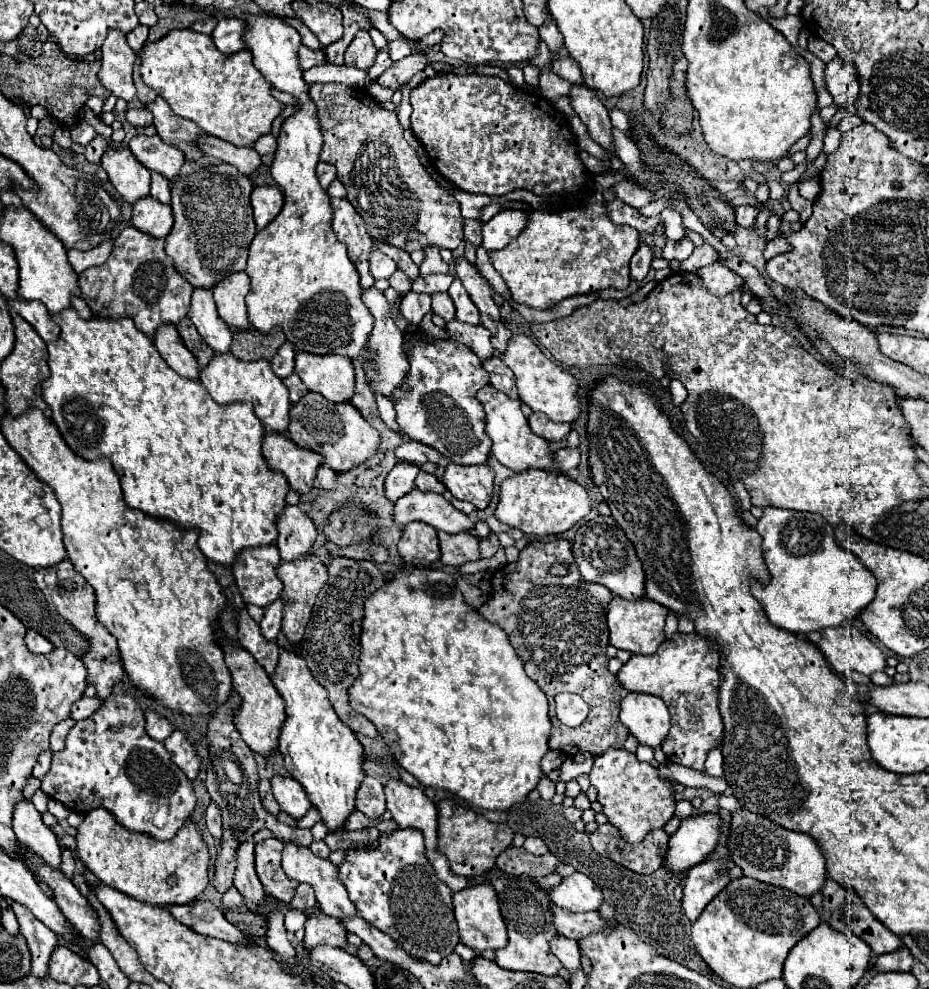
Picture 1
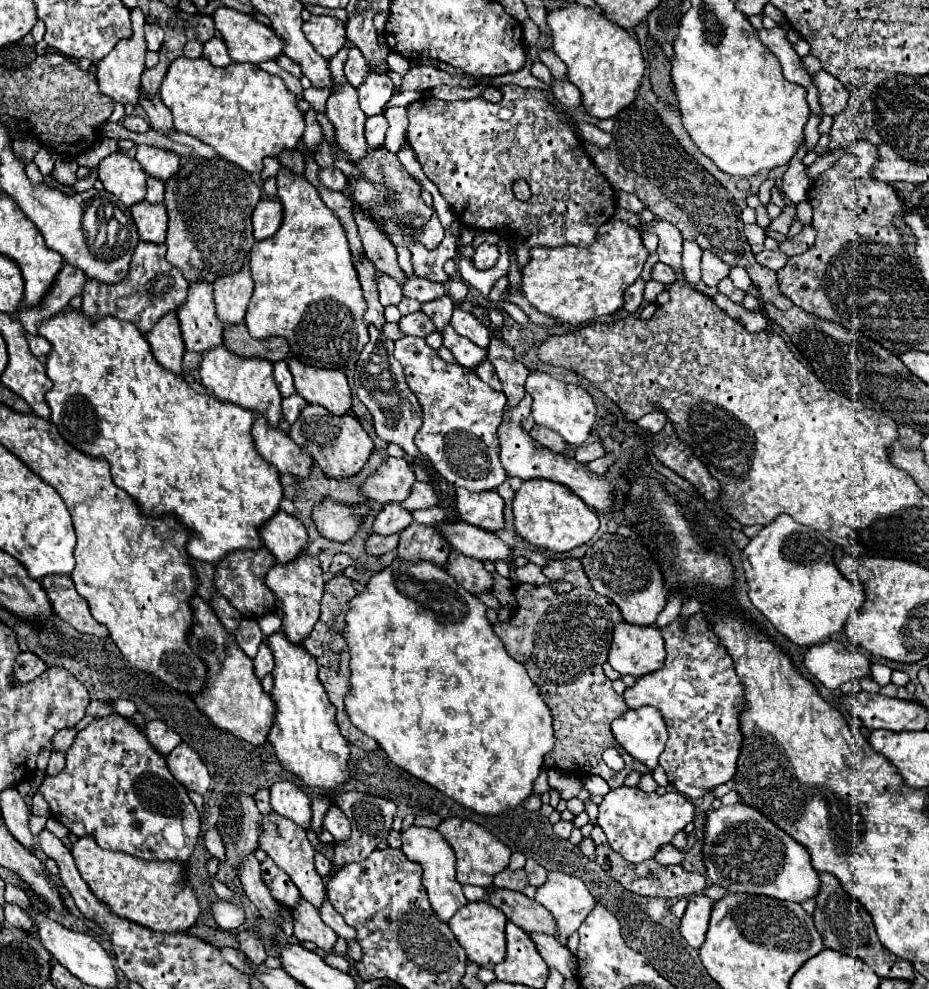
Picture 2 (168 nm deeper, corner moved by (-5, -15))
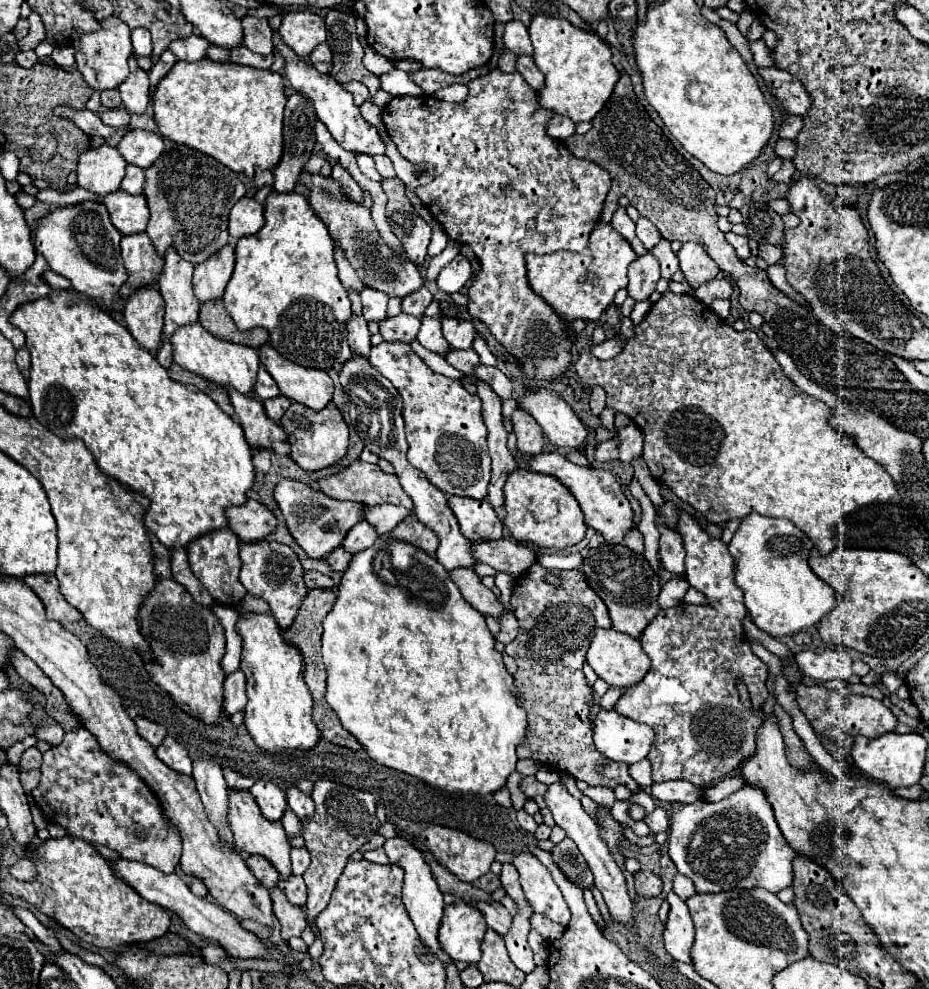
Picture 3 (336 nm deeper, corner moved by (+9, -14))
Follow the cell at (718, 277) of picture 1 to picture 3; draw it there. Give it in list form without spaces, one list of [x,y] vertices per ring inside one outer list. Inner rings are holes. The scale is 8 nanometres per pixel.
[[[713,278],[713,280],[705,282],[703,286],[699,286],[699,288],[693,292],[693,296],[695,296],[699,302],[707,304],[707,306],[709,306],[713,300],[717,300],[717,298],[729,300],[731,294],[733,294],[733,286],[731,286],[731,282],[725,280],[725,278],[721,278],[721,280],[719,280],[719,278]]]

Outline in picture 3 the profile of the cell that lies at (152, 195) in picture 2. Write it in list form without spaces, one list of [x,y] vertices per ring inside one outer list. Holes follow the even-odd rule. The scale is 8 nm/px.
[[[129,164],[125,170],[125,178],[121,182],[121,190],[129,192],[129,194],[141,194],[143,192],[143,184],[145,184],[145,170]]]

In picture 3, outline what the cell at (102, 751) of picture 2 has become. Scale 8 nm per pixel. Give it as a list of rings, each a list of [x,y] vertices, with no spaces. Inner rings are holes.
[[[87,728],[65,734],[65,740],[43,754],[41,780],[31,792],[47,822],[59,824],[67,834],[115,850],[121,858],[149,864],[173,874],[181,858],[181,838],[165,822],[153,792],[125,764],[109,758]]]

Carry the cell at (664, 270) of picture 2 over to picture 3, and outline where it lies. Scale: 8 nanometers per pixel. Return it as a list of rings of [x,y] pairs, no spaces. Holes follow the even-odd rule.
[[[645,254],[641,258],[637,258],[631,266],[629,266],[629,284],[627,284],[627,294],[635,300],[647,300],[651,296],[651,292],[655,290],[657,282],[659,282],[659,262],[653,254]]]

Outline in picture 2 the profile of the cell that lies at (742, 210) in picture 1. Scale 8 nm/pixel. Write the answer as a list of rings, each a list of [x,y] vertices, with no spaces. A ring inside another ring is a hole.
[[[751,223],[751,225],[745,225],[745,235],[747,235],[747,241],[749,241],[753,253],[761,253],[763,243],[765,243],[765,229],[759,227],[757,223]]]

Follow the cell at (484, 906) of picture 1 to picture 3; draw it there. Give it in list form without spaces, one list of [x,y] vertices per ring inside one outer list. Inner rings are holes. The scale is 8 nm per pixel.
[[[455,902],[445,906],[443,922],[439,928],[439,942],[451,960],[475,964],[481,958],[485,930],[485,918],[479,910],[475,910],[475,906]]]

